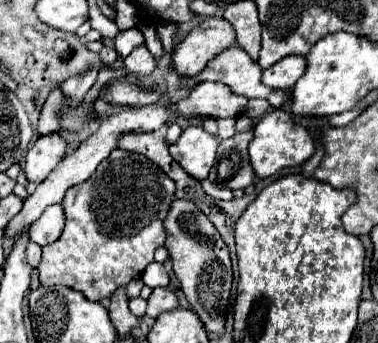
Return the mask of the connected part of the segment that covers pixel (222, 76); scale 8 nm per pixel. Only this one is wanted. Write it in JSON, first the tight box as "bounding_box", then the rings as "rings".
{"bounding_box":[184,45,292,109],"rings":[[[232,45],[230,49],[222,51],[208,63],[200,75],[188,79],[184,85],[194,85],[194,81],[218,81],[228,85],[234,93],[244,95],[248,99],[266,99],[274,109],[282,107],[292,97],[292,89],[272,89],[262,83],[262,69],[256,61],[248,57],[244,49]]]}

